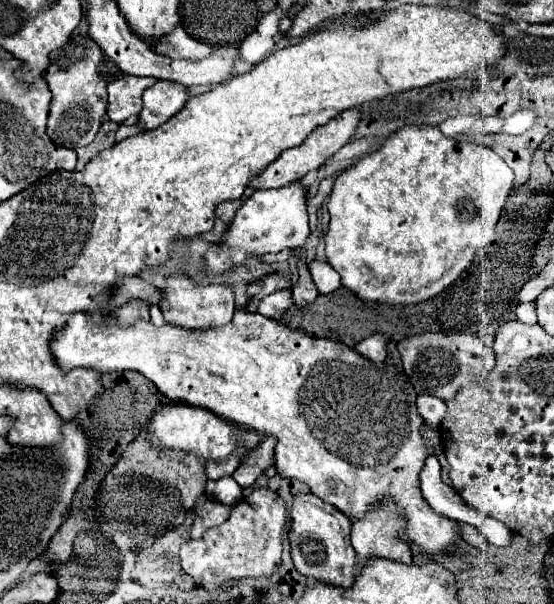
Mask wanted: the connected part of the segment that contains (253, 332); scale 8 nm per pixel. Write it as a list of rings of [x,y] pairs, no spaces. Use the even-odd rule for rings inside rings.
[[[235,311],[233,315],[233,321],[223,325],[223,327],[215,327],[215,329],[207,329],[207,331],[183,331],[181,327],[171,327],[171,325],[163,325],[163,327],[155,327],[151,321],[139,321],[135,327],[119,327],[115,323],[113,317],[109,317],[111,325],[93,325],[89,323],[89,315],[85,313],[73,313],[67,327],[57,331],[55,339],[51,341],[51,349],[53,349],[53,355],[57,359],[57,363],[61,365],[61,369],[75,369],[75,367],[87,367],[87,369],[97,369],[101,373],[111,373],[111,371],[125,371],[125,369],[133,369],[133,371],[139,371],[141,375],[145,375],[149,381],[155,383],[155,387],[159,389],[159,393],[163,393],[165,397],[169,397],[171,401],[185,401],[189,405],[195,405],[195,407],[203,407],[203,409],[209,409],[213,411],[215,415],[227,419],[227,421],[233,421],[233,423],[239,423],[259,435],[273,435],[277,439],[275,443],[275,469],[281,477],[285,479],[295,479],[295,481],[301,481],[305,485],[309,485],[311,493],[317,495],[319,499],[331,503],[333,507],[337,507],[343,515],[347,515],[349,519],[361,519],[375,503],[379,501],[393,501],[399,511],[401,511],[401,517],[405,519],[405,529],[399,533],[399,539],[403,539],[405,543],[409,545],[417,545],[423,553],[427,555],[435,555],[439,551],[445,551],[449,545],[457,543],[457,539],[461,539],[461,527],[455,519],[449,519],[445,515],[439,515],[433,511],[431,505],[427,505],[427,501],[423,499],[421,495],[421,489],[419,489],[419,471],[423,467],[423,461],[429,457],[429,455],[435,455],[435,451],[439,449],[437,445],[427,445],[427,441],[423,439],[421,435],[421,427],[423,427],[423,419],[419,419],[419,413],[417,413],[417,407],[415,407],[415,399],[417,399],[417,393],[415,389],[411,387],[409,379],[403,375],[403,371],[397,371],[395,367],[391,365],[377,365],[377,363],[371,363],[369,359],[363,359],[359,357],[353,349],[349,349],[347,345],[343,345],[341,341],[337,339],[323,339],[323,337],[313,337],[301,329],[295,329],[287,323],[281,323],[281,321],[275,321],[275,319],[269,319],[265,315],[259,315],[259,313],[247,313],[247,311]]]

